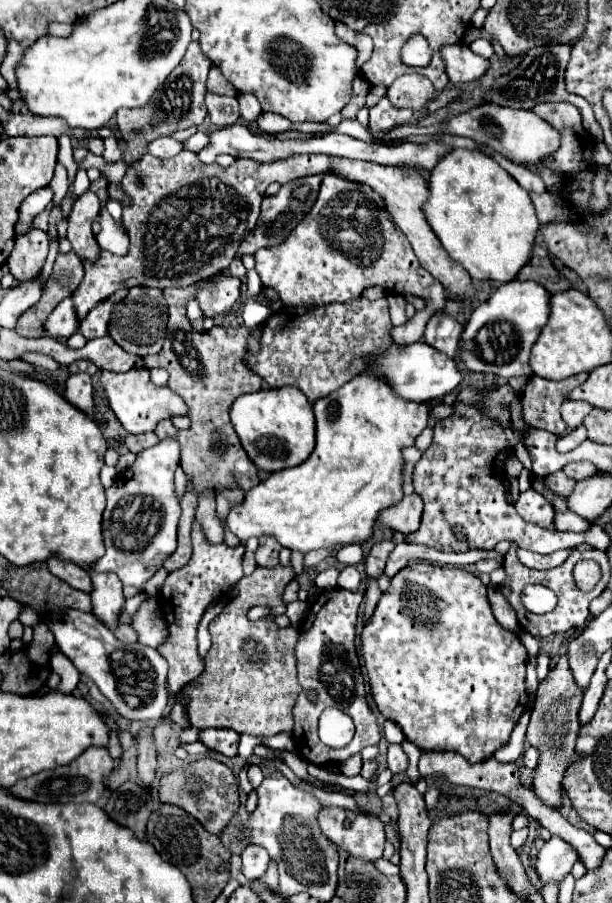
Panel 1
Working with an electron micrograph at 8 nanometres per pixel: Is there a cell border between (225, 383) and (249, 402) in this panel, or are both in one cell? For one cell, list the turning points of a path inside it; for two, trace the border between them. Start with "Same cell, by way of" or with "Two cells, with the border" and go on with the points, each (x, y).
Two cells, with the border (259, 470), (244, 451), (240, 438), (237, 436), (236, 431), (234, 431), (229, 412), (232, 403), (240, 395), (259, 391), (265, 386)

